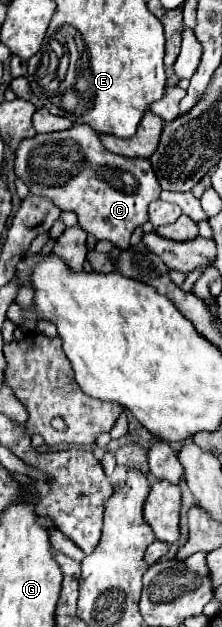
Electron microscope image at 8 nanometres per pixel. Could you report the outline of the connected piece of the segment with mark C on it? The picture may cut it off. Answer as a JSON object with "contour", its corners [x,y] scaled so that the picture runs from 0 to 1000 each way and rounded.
{"contour":[[[324,201],[279,211],[162,214],[153,220],[99,223],[72,239],[72,281],[126,297],[144,309],[225,316],[279,338],[342,338],[351,357],[387,373],[423,376],[432,383],[486,383],[523,396],[559,399],[586,392],[604,364],[667,354],[667,325],[730,306],[667,255],[568,252],[486,242],[405,201]]]}

